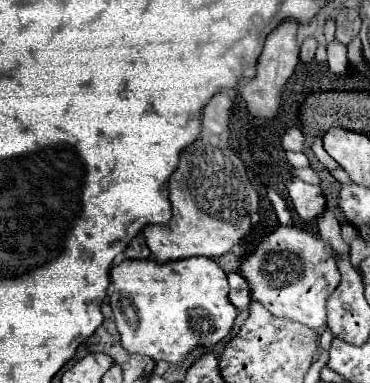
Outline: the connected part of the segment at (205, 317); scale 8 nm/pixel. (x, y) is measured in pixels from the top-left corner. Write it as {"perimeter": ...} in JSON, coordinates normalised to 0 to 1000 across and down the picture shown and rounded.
{"perimeter":[[[527,668],[451,689],[424,689],[419,679],[338,679],[300,700],[300,742],[311,747],[311,768],[295,773],[295,789],[332,909],[359,924],[403,930],[419,945],[446,940],[457,950],[489,950],[500,930],[527,909],[581,909],[619,883],[630,841],[646,820],[619,783],[614,715],[570,674]]]}

